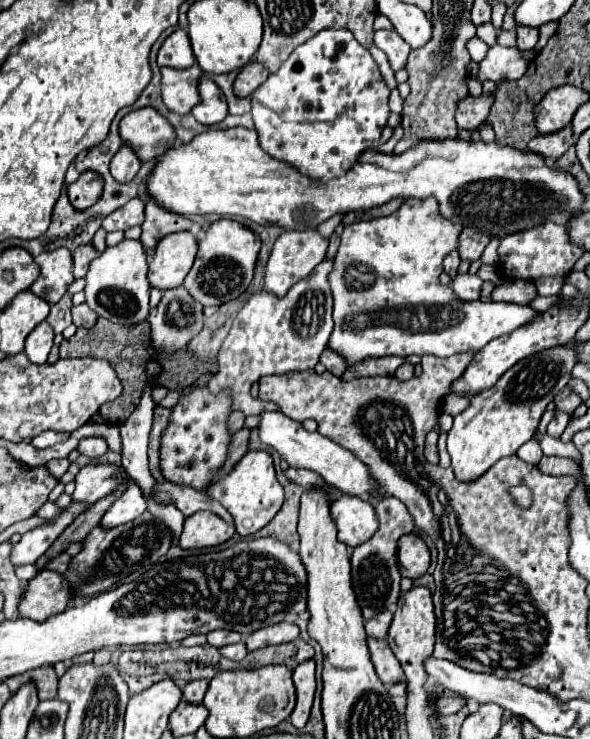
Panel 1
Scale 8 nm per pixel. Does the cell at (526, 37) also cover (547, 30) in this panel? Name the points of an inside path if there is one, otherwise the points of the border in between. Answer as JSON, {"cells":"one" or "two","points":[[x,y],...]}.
{"cells":"two","points":[[533,50],[533,48],[536,46],[539,40],[539,29]]}

